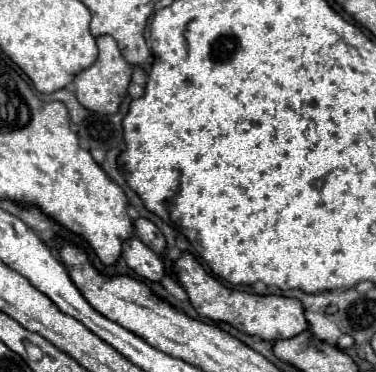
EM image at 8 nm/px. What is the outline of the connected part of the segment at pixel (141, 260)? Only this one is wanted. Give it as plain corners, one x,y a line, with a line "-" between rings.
132,237
124,243
122,257
124,257
126,265
142,279
160,283
166,275
162,259
148,245
144,245
138,237

